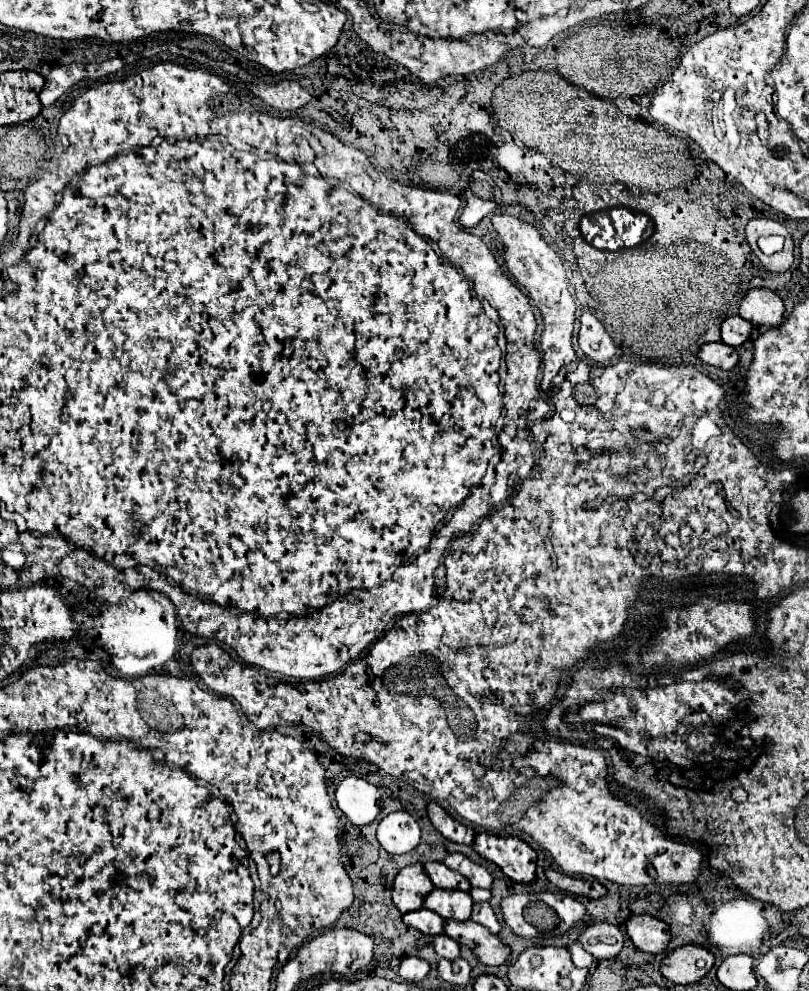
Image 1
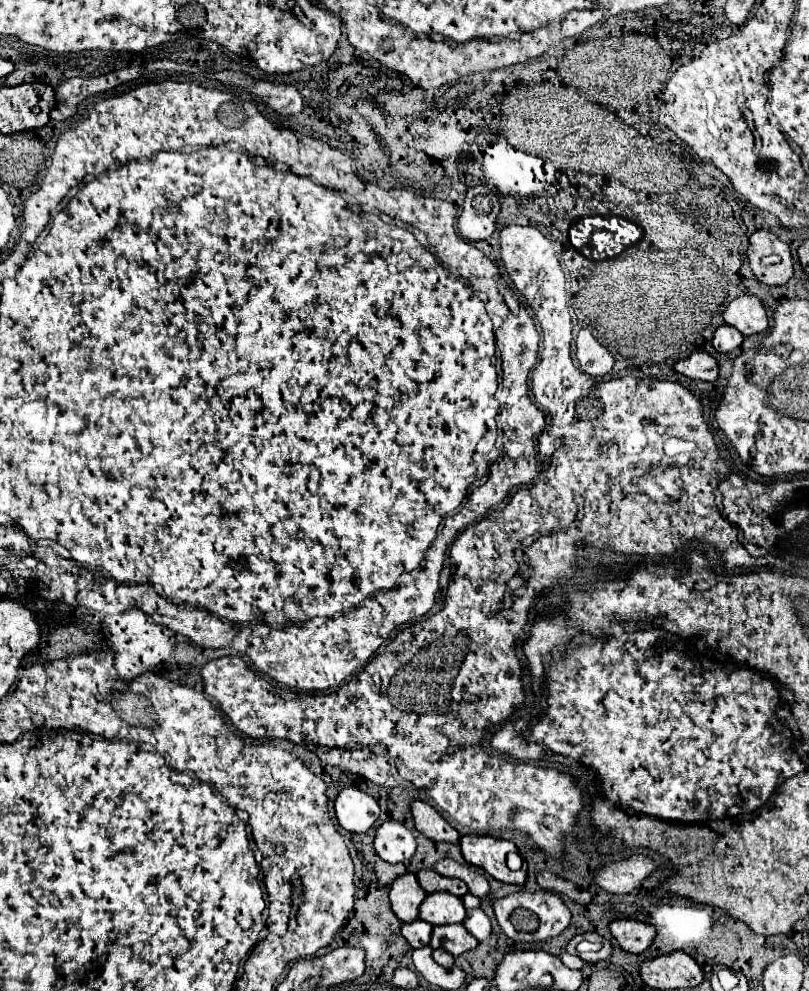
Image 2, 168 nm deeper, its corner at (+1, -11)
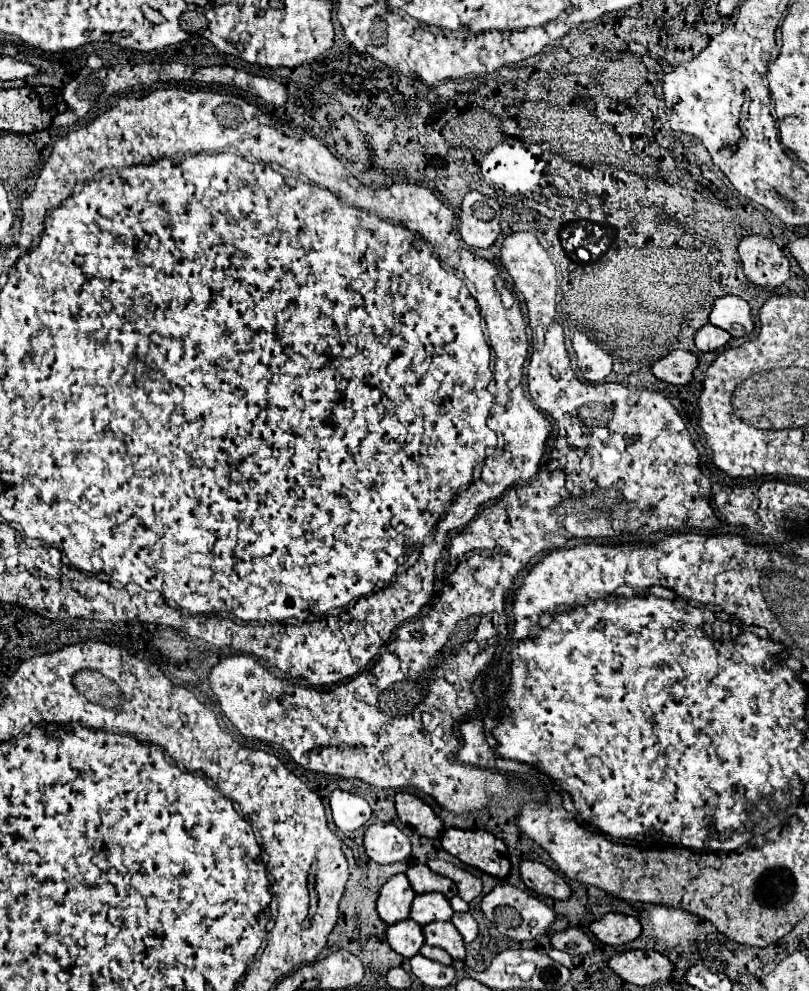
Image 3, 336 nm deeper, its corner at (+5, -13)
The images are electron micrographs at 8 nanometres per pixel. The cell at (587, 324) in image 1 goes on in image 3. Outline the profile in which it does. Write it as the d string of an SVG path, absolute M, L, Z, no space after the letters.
M575 332L571 342L583 378L587 382L603 382L611 372L611 356L581 332Z

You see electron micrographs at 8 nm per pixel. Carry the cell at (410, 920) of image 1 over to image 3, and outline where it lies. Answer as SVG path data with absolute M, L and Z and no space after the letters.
M405 920L397 922L387 928L387 940L395 952L399 952L405 958L411 958L419 954L421 946L425 944L425 936L421 926L415 920Z

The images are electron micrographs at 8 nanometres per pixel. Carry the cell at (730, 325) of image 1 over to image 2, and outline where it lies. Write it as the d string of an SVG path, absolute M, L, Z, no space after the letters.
M729 324L719 326L719 328L715 330L715 334L713 334L713 340L711 340L713 348L715 348L719 354L733 352L735 348L741 346L741 342L743 342L743 336L739 334L737 328L733 328L733 326L729 326Z

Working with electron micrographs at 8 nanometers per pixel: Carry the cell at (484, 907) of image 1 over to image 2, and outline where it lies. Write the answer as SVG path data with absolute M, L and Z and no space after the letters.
M481 908L467 910L467 918L465 918L463 926L465 926L479 942L485 940L485 938L491 934L491 922L489 922L489 918L485 916L485 912L483 912Z

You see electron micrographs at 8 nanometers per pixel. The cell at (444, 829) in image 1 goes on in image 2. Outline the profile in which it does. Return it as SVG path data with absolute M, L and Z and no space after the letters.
M413 800L411 802L411 814L413 814L415 828L421 834L425 834L429 840L457 844L459 832L455 828L451 828L449 822L431 804L427 804L423 800Z

